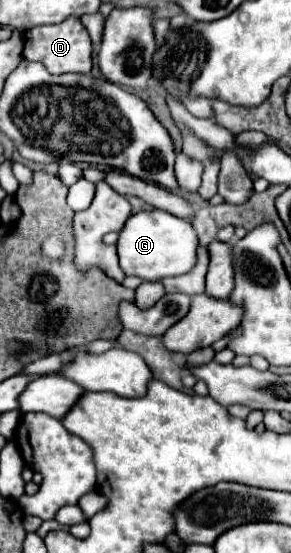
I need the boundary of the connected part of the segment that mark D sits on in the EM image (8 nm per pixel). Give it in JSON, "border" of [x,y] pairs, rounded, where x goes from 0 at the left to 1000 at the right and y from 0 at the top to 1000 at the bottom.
{"border":[[[241,29],[199,43],[117,47],[82,58],[82,105],[144,112],[172,134],[275,130],[302,134],[316,127],[316,72],[289,54],[289,43],[268,29]]]}

